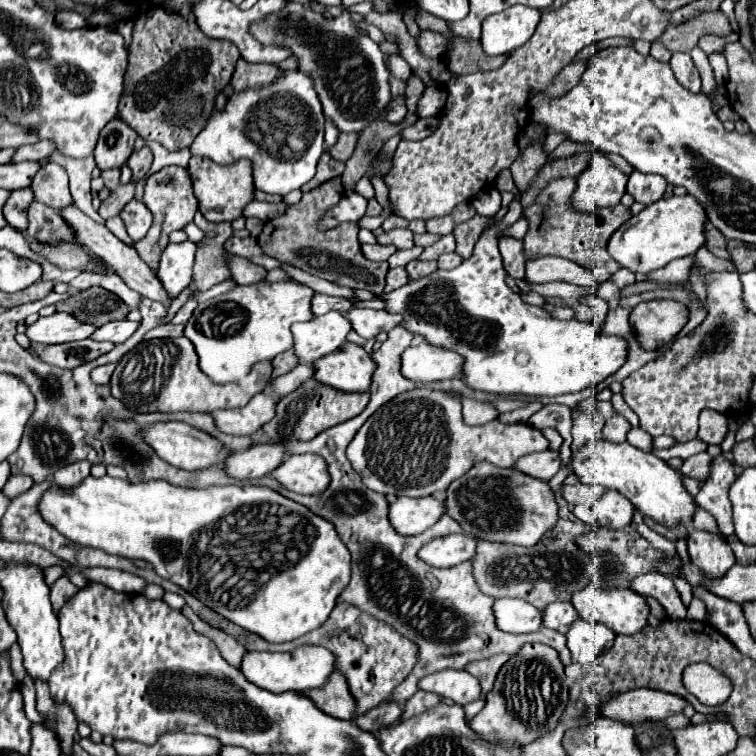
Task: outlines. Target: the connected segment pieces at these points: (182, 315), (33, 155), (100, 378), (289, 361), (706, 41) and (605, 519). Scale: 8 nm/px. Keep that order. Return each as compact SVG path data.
M189 299L182 308L176 313L174 318L172 319L172 323L174 324L185 324L192 316L194 309L198 306L198 303L194 301L194 299Z
M38 141L34 145L18 147L18 151L14 155L14 161L48 161L54 151L56 151L56 147L52 147L52 143Z
M110 363L110 365L102 365L102 367L96 367L96 369L92 371L92 381L98 383L98 385L110 383L110 377L112 377L114 367L116 367L116 365L112 365L112 363Z
M290 349L290 351L284 351L284 353L276 355L276 359L272 361L272 365L274 365L274 371L272 371L272 379L276 379L276 377L280 377L280 375L284 375L284 373L292 371L292 369L298 365L298 359L296 359L294 351Z
M730 33L730 35L726 35L726 37L706 35L706 37L700 39L698 47L700 47L706 55L710 55L710 53L724 53L724 45L734 43L734 41L738 41L738 35L736 35L736 33Z
M606 491L602 497L594 501L596 507L596 519L602 527L622 529L628 527L634 515L632 503L624 499L624 495L616 495L616 491Z

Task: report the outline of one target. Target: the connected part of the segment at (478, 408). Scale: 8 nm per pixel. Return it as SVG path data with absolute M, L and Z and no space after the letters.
M446 391L448 395L454 395L460 399L462 403L462 413L464 413L464 421L468 425L480 425L480 423L486 423L486 421L492 421L492 419L498 419L498 411L490 405L490 403L480 403L476 399L468 399L468 397L462 397L454 391Z

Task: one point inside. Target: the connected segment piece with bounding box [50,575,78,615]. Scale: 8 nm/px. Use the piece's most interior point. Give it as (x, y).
(62, 590)

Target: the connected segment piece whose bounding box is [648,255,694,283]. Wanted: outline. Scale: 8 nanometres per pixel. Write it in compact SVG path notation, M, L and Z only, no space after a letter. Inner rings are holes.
M694 255L684 257L684 259L676 259L676 261L668 263L666 267L662 267L658 271L652 271L648 277L650 279L656 279L656 281L668 281L668 283L684 281L690 275L692 265L694 265Z

